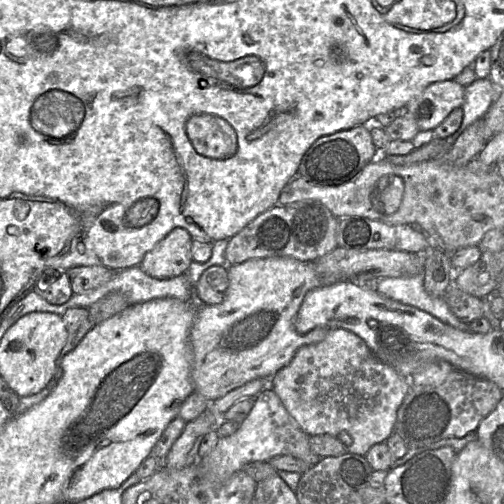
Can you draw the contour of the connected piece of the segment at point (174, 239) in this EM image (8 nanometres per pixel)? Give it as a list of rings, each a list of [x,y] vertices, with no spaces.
[[[173,229],[146,253],[140,267],[158,279],[185,274],[192,262],[192,239],[186,230]]]

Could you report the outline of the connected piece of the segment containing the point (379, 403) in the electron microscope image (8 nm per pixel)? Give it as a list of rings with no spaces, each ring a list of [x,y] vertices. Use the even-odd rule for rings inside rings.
[[[332,329],[321,342],[305,345],[298,349],[291,361],[269,379],[268,387],[271,387],[275,391],[289,414],[308,435],[328,434],[334,436],[344,444],[347,452],[365,456],[373,445],[386,442],[392,432],[394,432],[398,409],[409,392],[411,383],[409,378],[402,376],[390,366],[380,362],[371,352],[365,341],[355,333],[346,329]]]

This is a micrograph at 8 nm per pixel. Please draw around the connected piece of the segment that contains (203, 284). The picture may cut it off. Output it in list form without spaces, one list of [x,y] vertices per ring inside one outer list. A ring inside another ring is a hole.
[[[228,265],[210,266],[195,285],[195,298],[201,304],[220,304],[225,298],[228,286]]]

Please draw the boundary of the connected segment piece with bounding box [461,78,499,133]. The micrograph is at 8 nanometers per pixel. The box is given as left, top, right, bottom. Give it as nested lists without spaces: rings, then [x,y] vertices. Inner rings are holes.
[[[476,79],[465,88],[463,109],[463,126],[461,133],[471,124],[482,119],[495,101],[499,90],[490,79]]]

